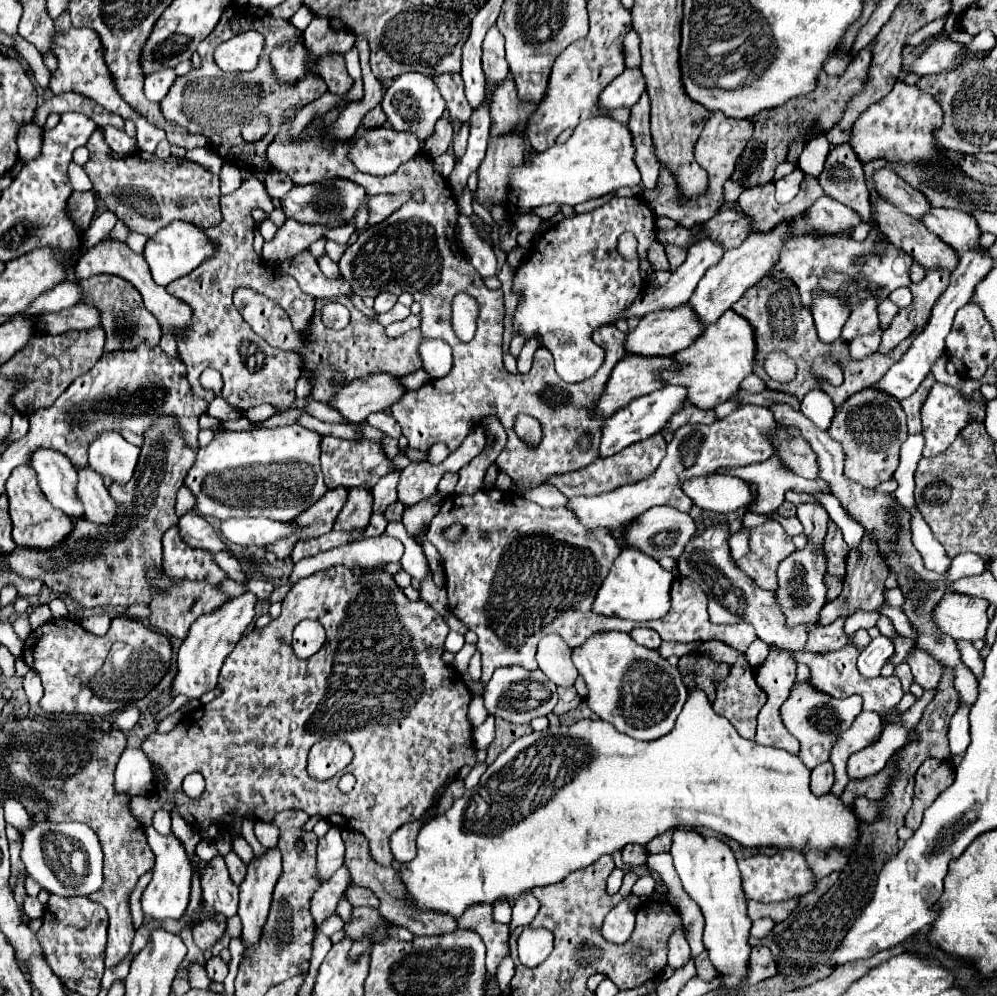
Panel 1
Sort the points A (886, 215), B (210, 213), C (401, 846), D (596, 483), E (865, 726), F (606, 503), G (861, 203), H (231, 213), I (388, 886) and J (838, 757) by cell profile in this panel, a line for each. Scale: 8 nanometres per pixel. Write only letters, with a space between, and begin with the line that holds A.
A
B
C
D
E J
F
G
H
I

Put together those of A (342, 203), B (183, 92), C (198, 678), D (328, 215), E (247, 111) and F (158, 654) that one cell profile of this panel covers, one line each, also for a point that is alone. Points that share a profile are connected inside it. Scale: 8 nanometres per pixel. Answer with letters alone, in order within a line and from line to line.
A D
B E
C
F

